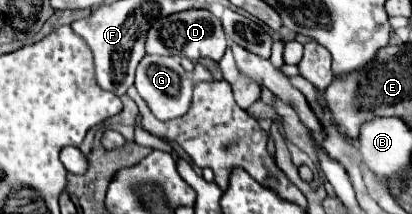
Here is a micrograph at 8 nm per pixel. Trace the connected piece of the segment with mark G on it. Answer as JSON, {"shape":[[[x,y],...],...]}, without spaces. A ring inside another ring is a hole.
{"shape":[[[145,55],[137,67],[137,77],[135,77],[135,87],[151,113],[159,121],[169,121],[177,119],[187,113],[191,105],[191,95],[193,95],[193,77],[187,73],[177,57],[159,57],[159,55]]]}

